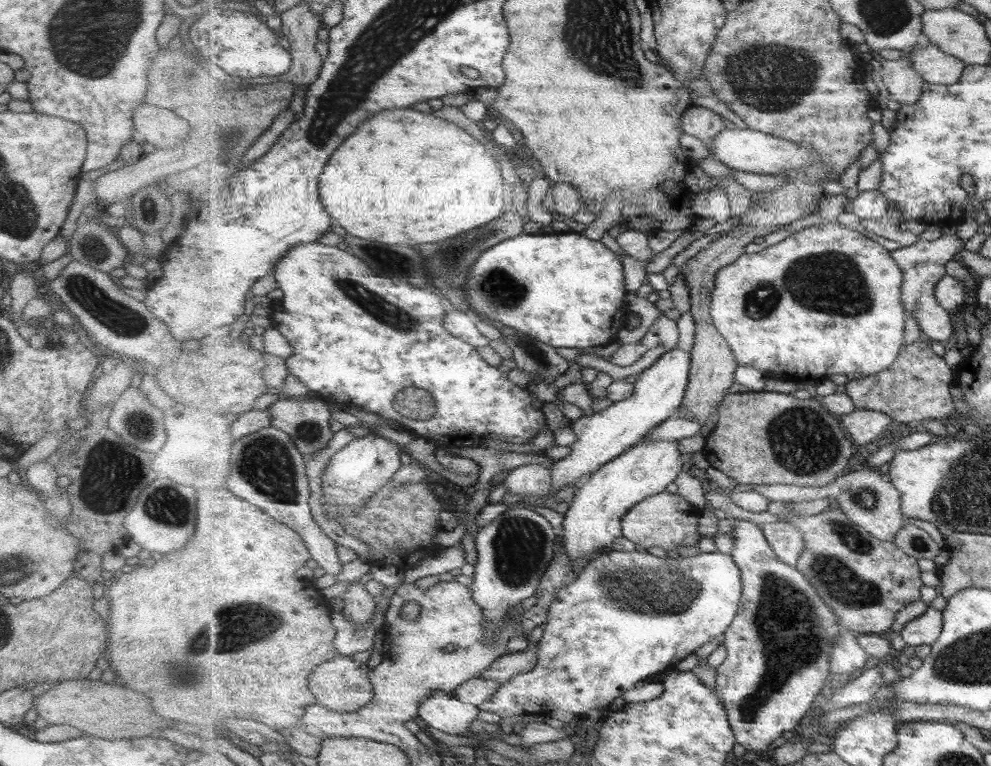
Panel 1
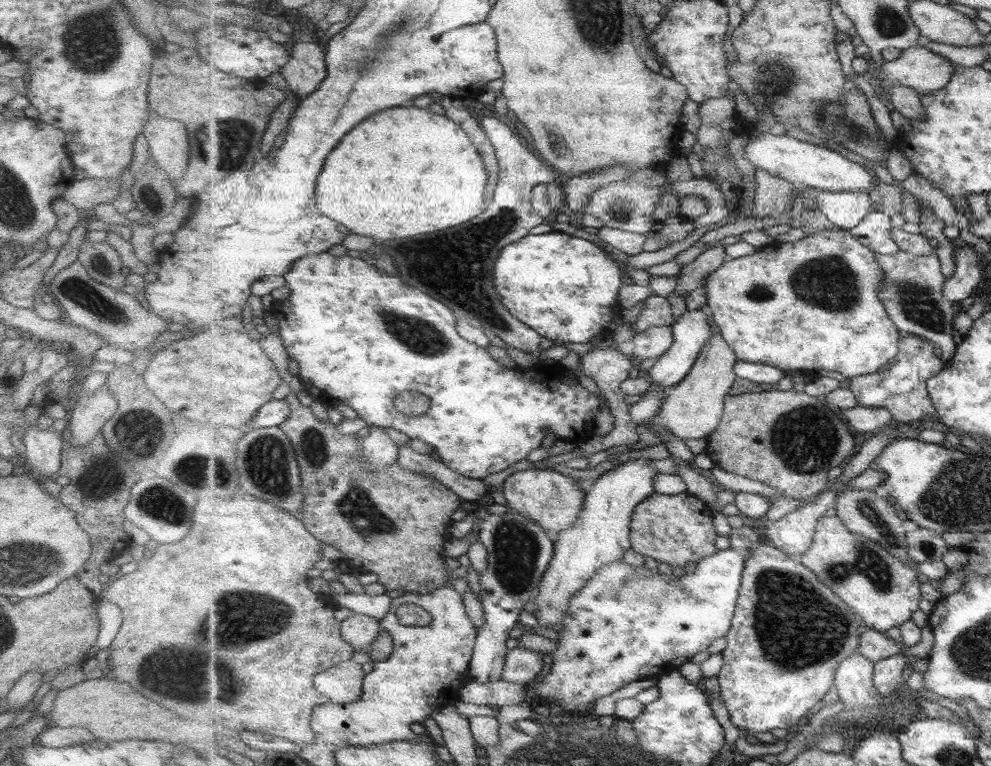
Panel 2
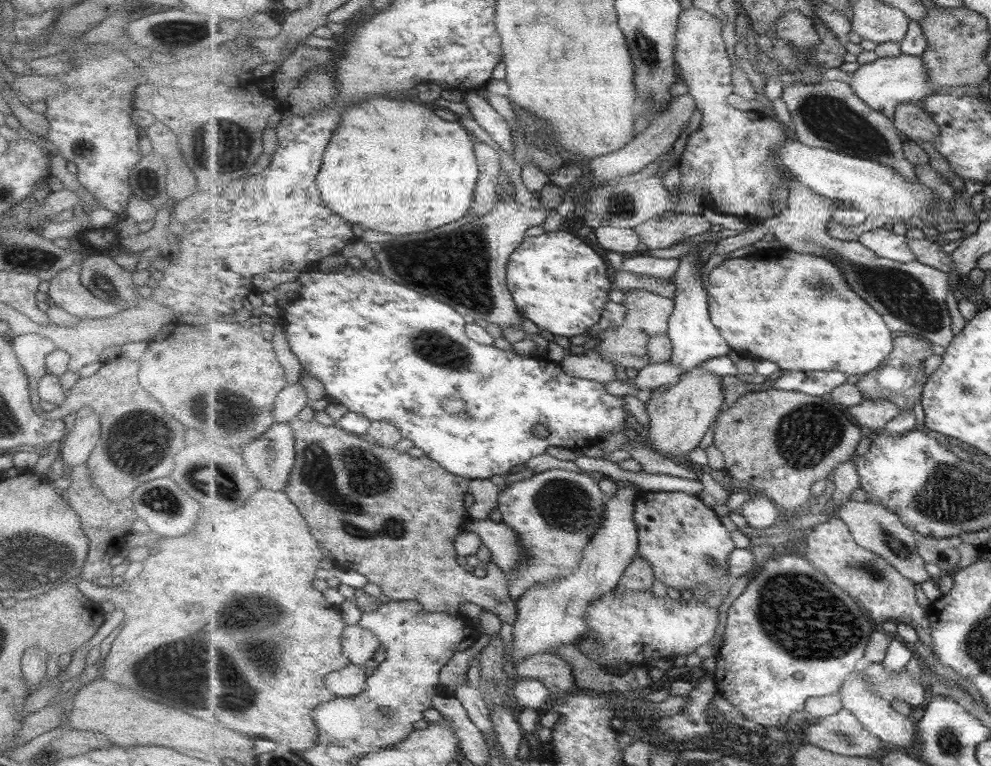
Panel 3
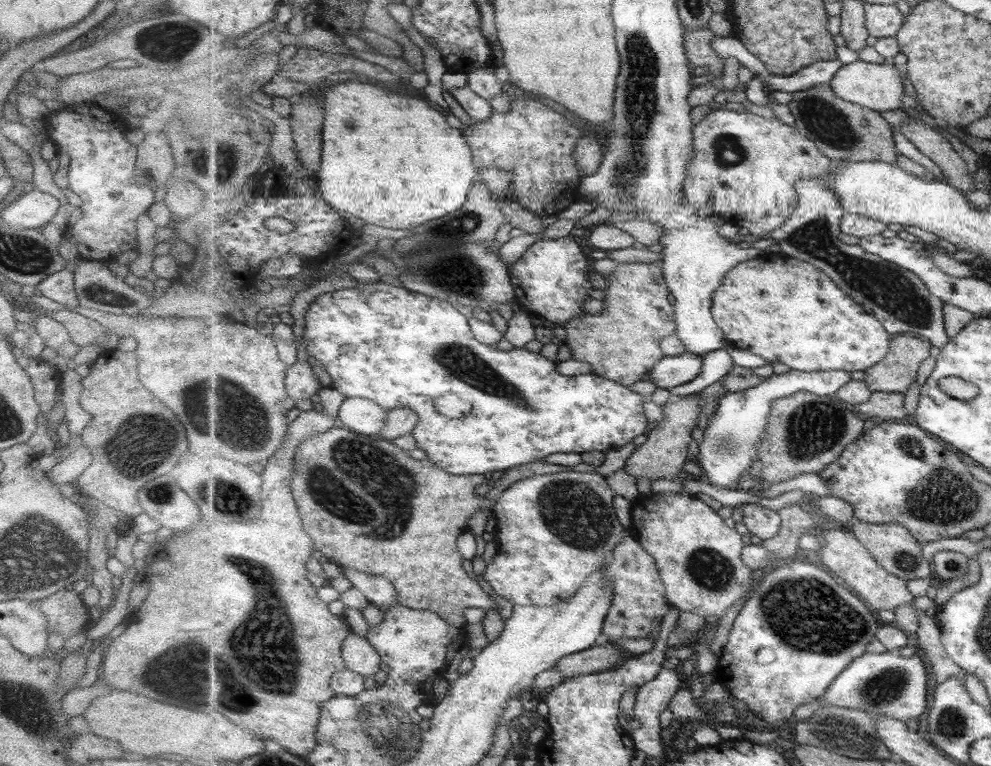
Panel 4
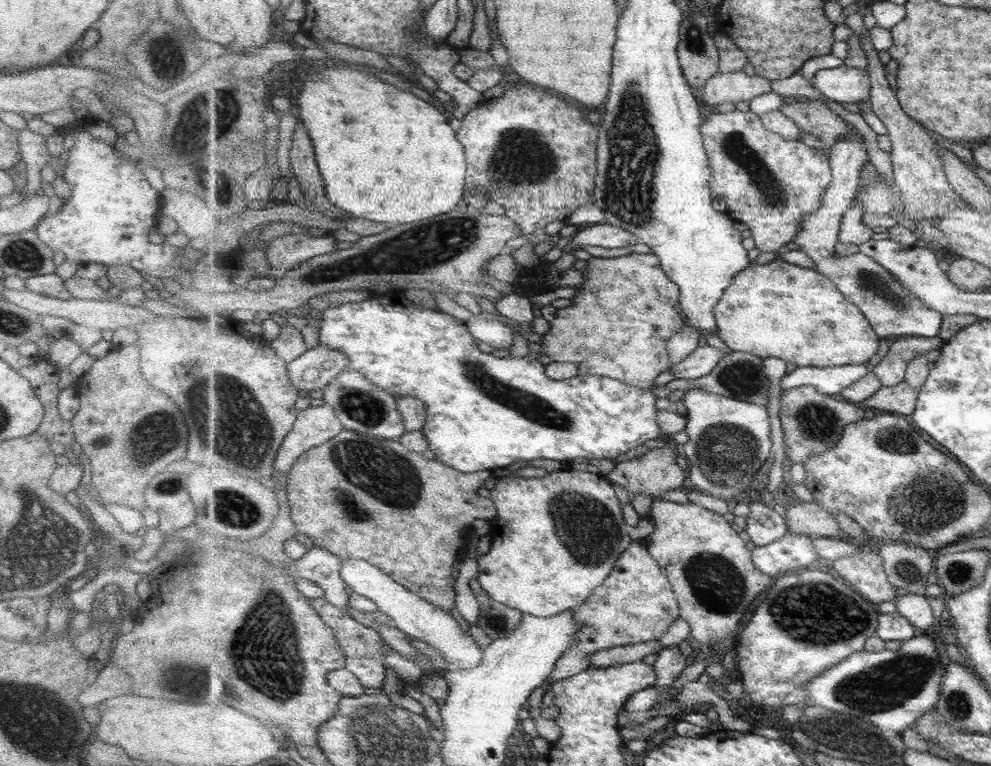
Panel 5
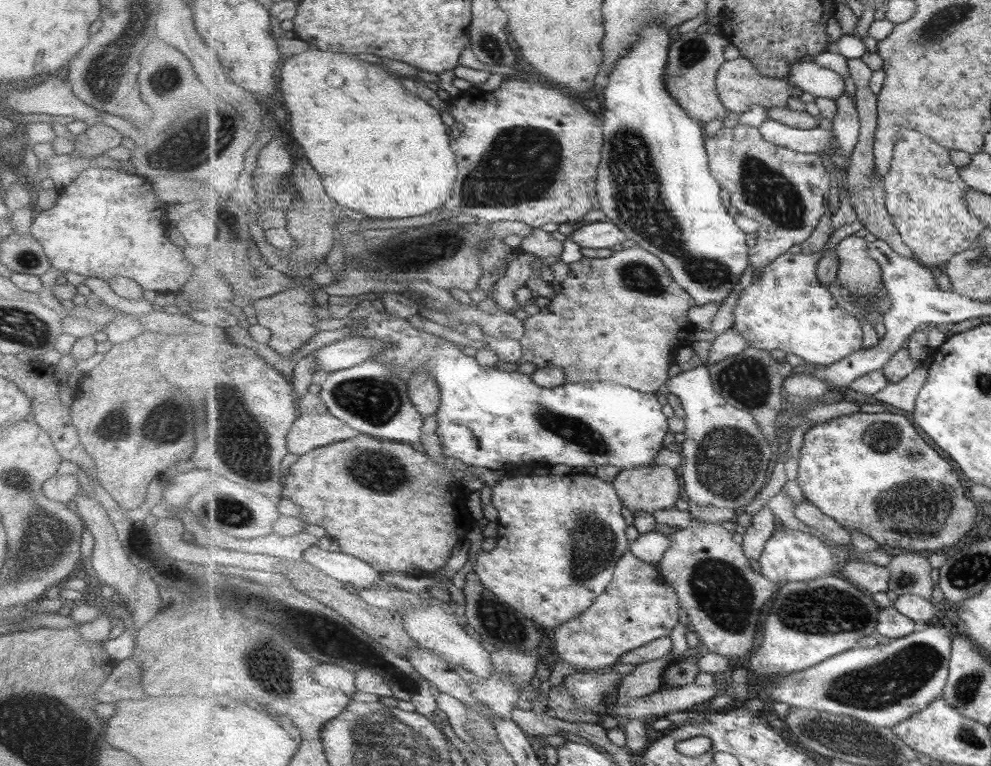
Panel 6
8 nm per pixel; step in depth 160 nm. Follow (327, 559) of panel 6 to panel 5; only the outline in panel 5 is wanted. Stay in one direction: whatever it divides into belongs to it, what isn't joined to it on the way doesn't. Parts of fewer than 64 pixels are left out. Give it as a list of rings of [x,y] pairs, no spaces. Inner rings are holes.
[[[350,558],[342,560],[342,565],[341,577],[346,580],[350,591],[357,592],[374,601],[377,610],[388,614],[394,622],[393,626],[402,630],[406,635],[434,646],[446,659],[448,670],[468,671],[483,662],[484,648],[475,642],[475,638],[469,632],[463,630],[456,614],[448,613],[446,610],[427,602],[424,598],[419,598],[418,594],[413,594],[406,586],[399,584],[366,560]]]

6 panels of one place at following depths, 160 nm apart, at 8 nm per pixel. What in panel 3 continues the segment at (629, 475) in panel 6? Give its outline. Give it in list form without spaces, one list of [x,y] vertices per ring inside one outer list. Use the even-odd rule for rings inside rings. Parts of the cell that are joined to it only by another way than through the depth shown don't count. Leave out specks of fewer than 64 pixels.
[[[703,366],[689,370],[677,384],[669,386],[666,391],[656,392],[652,399],[645,404],[647,412],[650,416],[650,446],[659,454],[667,458],[686,459],[688,452],[699,448],[702,440],[715,424],[720,412],[724,407],[724,388],[722,385],[722,377],[718,374],[713,374],[710,370],[703,369]]]

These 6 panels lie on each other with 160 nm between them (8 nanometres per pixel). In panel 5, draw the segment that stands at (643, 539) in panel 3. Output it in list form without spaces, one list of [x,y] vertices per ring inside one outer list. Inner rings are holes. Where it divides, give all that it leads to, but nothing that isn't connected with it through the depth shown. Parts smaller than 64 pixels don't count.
[[[656,499],[649,516],[654,531],[649,534],[643,544],[658,559],[658,563],[670,579],[675,594],[678,595],[681,617],[690,623],[691,638],[701,643],[704,648],[713,644],[721,644],[728,636],[733,636],[733,648],[737,647],[737,637],[743,629],[750,610],[757,603],[757,596],[763,594],[773,585],[775,578],[764,574],[754,564],[752,551],[747,548],[745,540],[737,530],[733,530],[730,522],[723,515],[715,514],[698,504],[688,501],[685,504]]]

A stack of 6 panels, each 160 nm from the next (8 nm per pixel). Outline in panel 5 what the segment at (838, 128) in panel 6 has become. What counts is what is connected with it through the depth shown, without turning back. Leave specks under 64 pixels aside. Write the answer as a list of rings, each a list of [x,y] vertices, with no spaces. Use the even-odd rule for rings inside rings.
[[[857,133],[843,135],[829,150],[829,155],[834,180],[827,189],[823,206],[804,218],[803,230],[794,242],[815,262],[815,268],[821,274],[827,275],[838,290],[863,312],[881,339],[939,337],[944,322],[941,313],[927,307],[925,302],[919,301],[915,293],[911,293],[885,266],[881,266],[873,257],[861,252],[843,257],[836,255],[842,218],[851,210],[860,192],[862,168],[869,160],[869,156],[862,138]]]

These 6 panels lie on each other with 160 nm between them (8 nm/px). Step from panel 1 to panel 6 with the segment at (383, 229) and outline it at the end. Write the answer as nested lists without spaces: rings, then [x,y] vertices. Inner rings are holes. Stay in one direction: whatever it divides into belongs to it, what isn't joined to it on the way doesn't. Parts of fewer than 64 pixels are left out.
[[[310,45],[304,52],[297,53],[284,59],[280,69],[279,77],[280,88],[285,108],[289,114],[289,120],[292,127],[292,137],[298,142],[306,154],[308,161],[315,167],[315,170],[322,176],[325,190],[330,197],[333,197],[340,205],[364,213],[369,218],[375,219],[407,219],[409,216],[419,216],[427,212],[435,212],[441,209],[443,205],[452,197],[453,184],[459,174],[458,157],[455,154],[451,140],[449,139],[449,128],[443,124],[440,110],[437,110],[430,103],[417,98],[418,95],[411,94],[401,80],[391,76],[381,66],[373,66],[371,62],[357,60],[351,54],[339,54],[339,51],[324,51],[315,45]],[[331,74],[343,76],[343,86],[329,88],[327,78]]]

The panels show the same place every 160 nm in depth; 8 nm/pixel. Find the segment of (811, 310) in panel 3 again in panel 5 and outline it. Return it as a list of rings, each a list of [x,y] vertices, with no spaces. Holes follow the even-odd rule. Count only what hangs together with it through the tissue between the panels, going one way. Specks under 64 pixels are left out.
[[[779,257],[763,265],[750,265],[735,276],[733,284],[715,307],[715,318],[718,335],[730,352],[779,358],[797,367],[829,368],[865,364],[877,354],[881,340],[863,312],[838,290],[827,275],[821,274],[817,268],[803,268]]]

